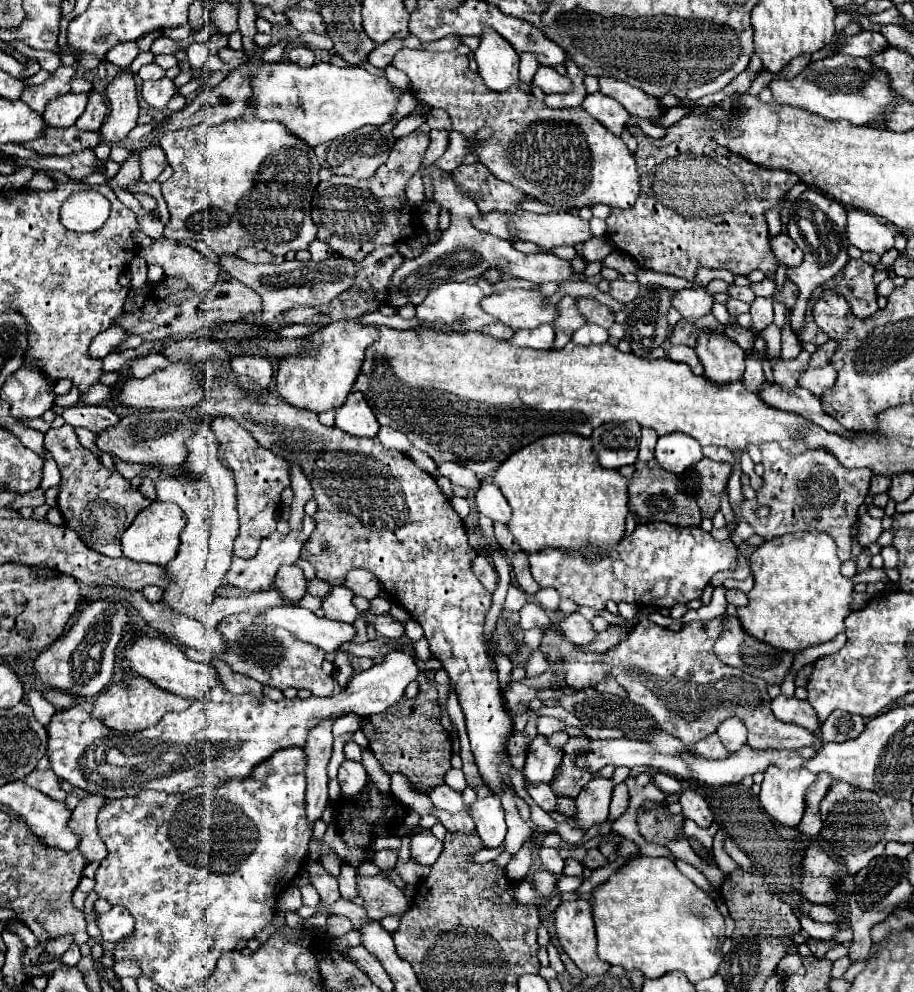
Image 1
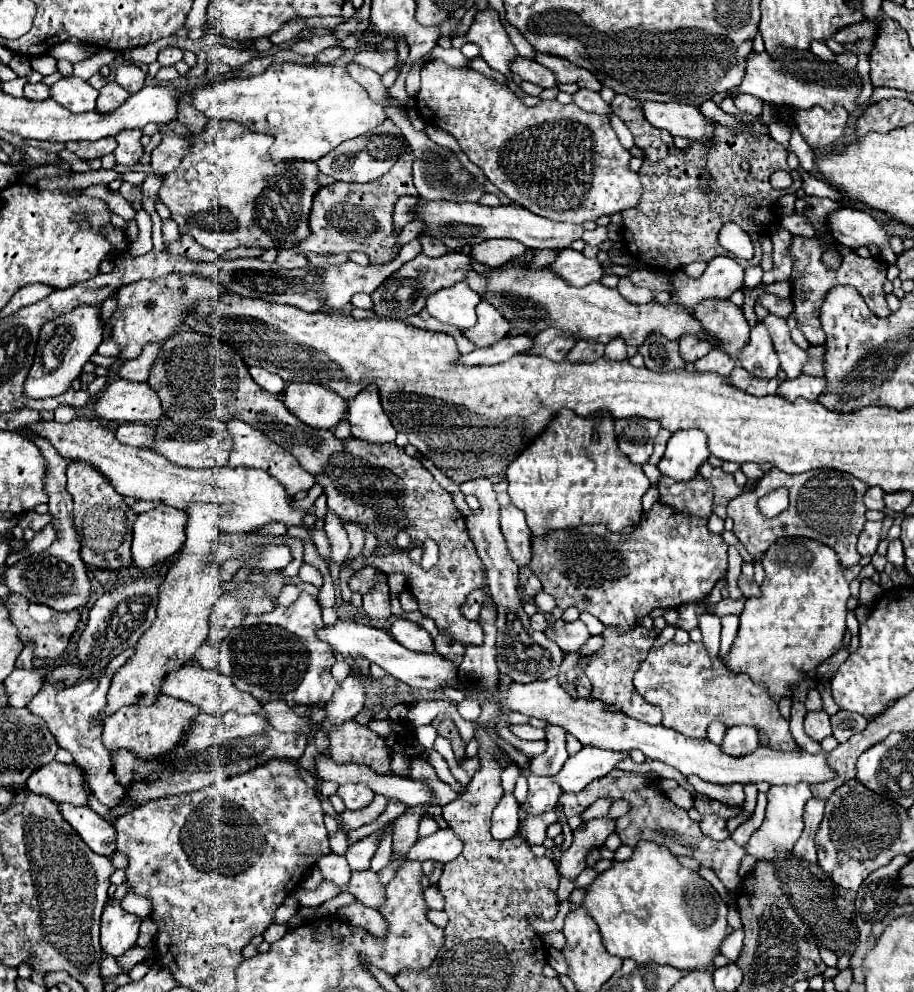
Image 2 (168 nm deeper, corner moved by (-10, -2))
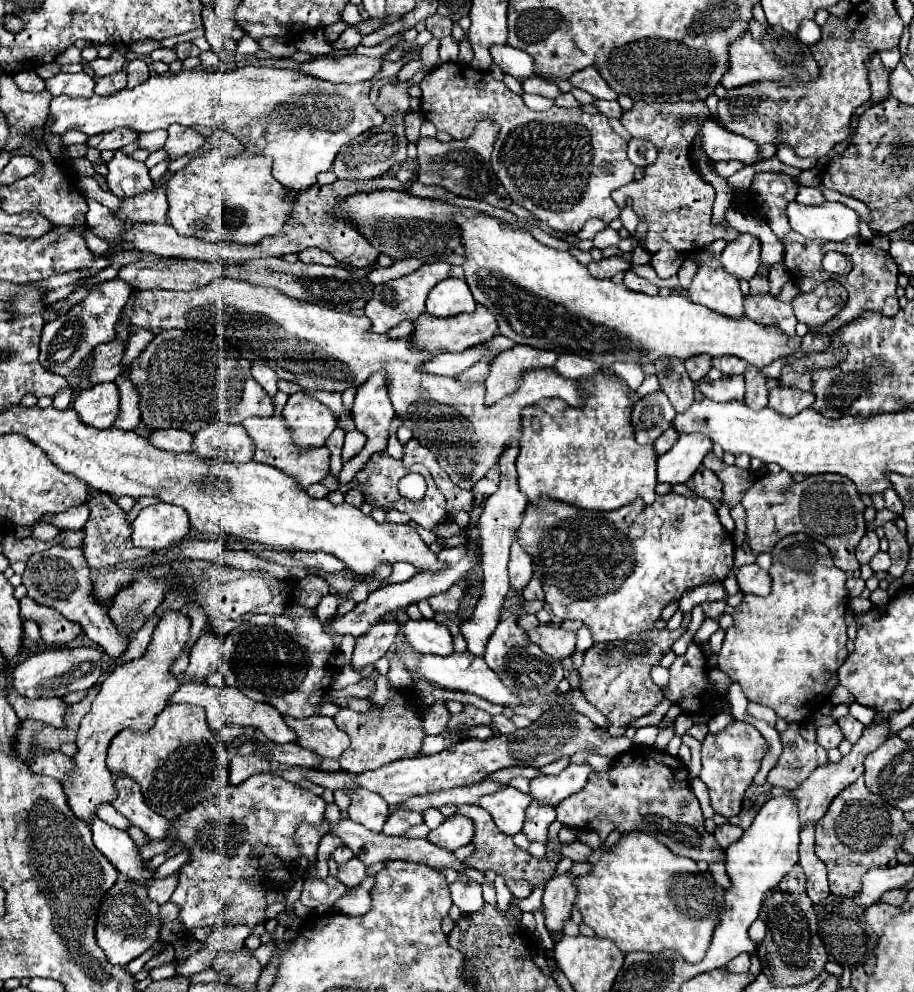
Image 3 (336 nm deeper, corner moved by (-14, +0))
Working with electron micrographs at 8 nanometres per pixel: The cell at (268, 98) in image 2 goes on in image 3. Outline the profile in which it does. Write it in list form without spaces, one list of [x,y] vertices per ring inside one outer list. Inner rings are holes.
[[[357,54],[315,56],[297,68],[301,74],[313,74],[313,78],[301,76],[295,70],[255,66],[227,70],[223,74],[209,70],[181,70],[179,74],[157,74],[149,78],[149,66],[143,60],[133,60],[127,64],[125,90],[109,96],[53,98],[51,116],[55,122],[51,132],[63,134],[75,128],[87,136],[95,136],[113,128],[151,132],[171,124],[195,130],[221,128],[233,134],[253,154],[269,156],[273,160],[273,176],[279,184],[287,186],[291,192],[303,192],[317,182],[319,172],[331,168],[343,144],[357,138],[361,132],[383,124],[385,116],[369,100],[371,82],[363,82],[377,74],[381,62],[381,58]]]

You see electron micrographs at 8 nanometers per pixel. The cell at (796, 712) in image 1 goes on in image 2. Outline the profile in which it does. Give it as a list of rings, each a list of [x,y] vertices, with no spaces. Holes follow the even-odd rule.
[[[815,710],[805,714],[805,732],[813,740],[823,740],[825,736],[831,736],[831,726],[829,726],[829,714],[825,710]]]

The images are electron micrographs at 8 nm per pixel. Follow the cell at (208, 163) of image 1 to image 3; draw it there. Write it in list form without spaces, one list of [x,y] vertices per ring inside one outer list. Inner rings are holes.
[[[215,148],[207,152],[205,156],[199,156],[191,160],[185,168],[177,170],[173,180],[167,184],[167,222],[181,234],[181,236],[195,236],[205,242],[239,242],[239,244],[255,244],[265,236],[277,234],[287,214],[291,212],[293,196],[287,198],[289,190],[283,188],[273,176],[271,176],[271,162],[267,162],[263,156],[257,156],[257,162],[249,162],[249,158],[219,158]]]

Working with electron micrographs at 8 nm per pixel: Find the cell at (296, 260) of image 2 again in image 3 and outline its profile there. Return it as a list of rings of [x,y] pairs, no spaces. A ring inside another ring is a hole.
[[[309,248],[309,250],[303,250],[303,252],[299,252],[299,260],[301,260],[301,262],[305,262],[305,264],[337,266],[337,260],[335,260],[331,254],[323,252],[323,250],[319,250],[319,248]]]

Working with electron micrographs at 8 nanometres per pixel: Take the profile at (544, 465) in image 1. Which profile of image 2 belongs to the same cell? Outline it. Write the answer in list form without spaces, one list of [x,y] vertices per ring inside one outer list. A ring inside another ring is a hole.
[[[561,410],[547,430],[507,468],[511,502],[525,512],[533,536],[547,536],[551,530],[569,530],[583,524],[605,524],[613,532],[623,532],[625,528],[639,524],[643,514],[641,496],[651,488],[651,482],[641,466],[631,464],[627,456],[619,452],[611,418],[603,416],[599,436],[593,434],[593,428],[593,420]]]

